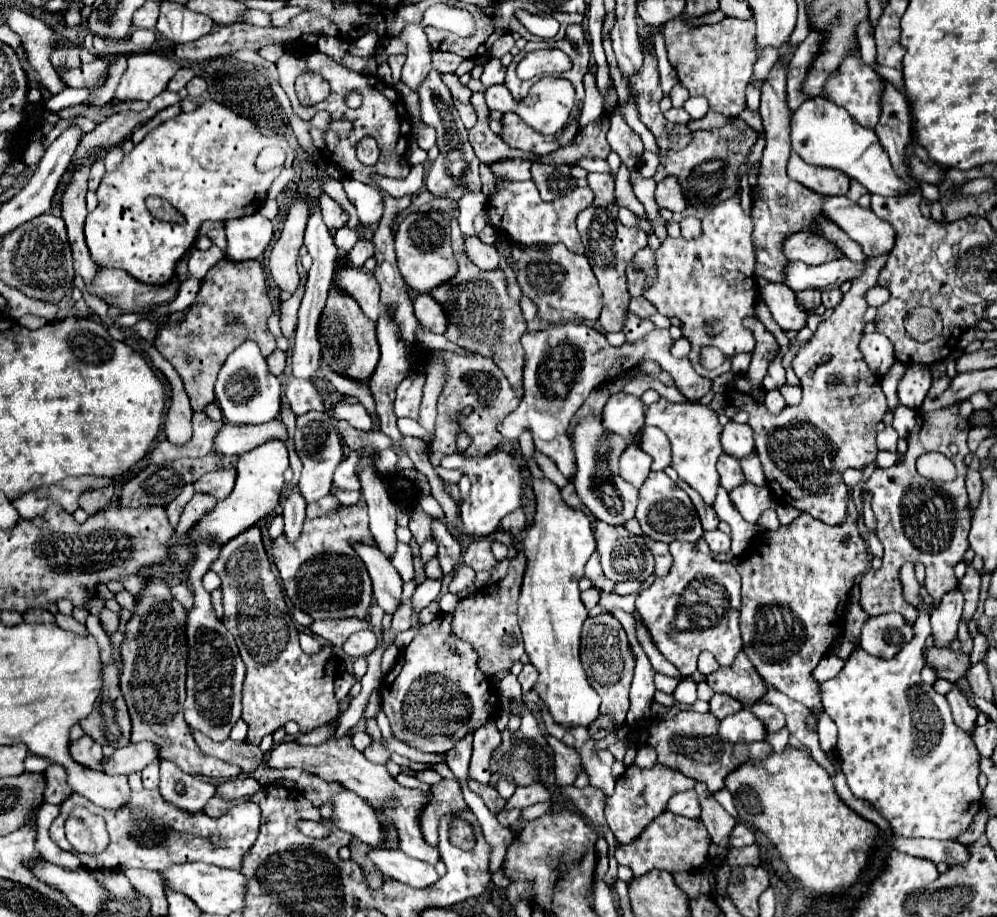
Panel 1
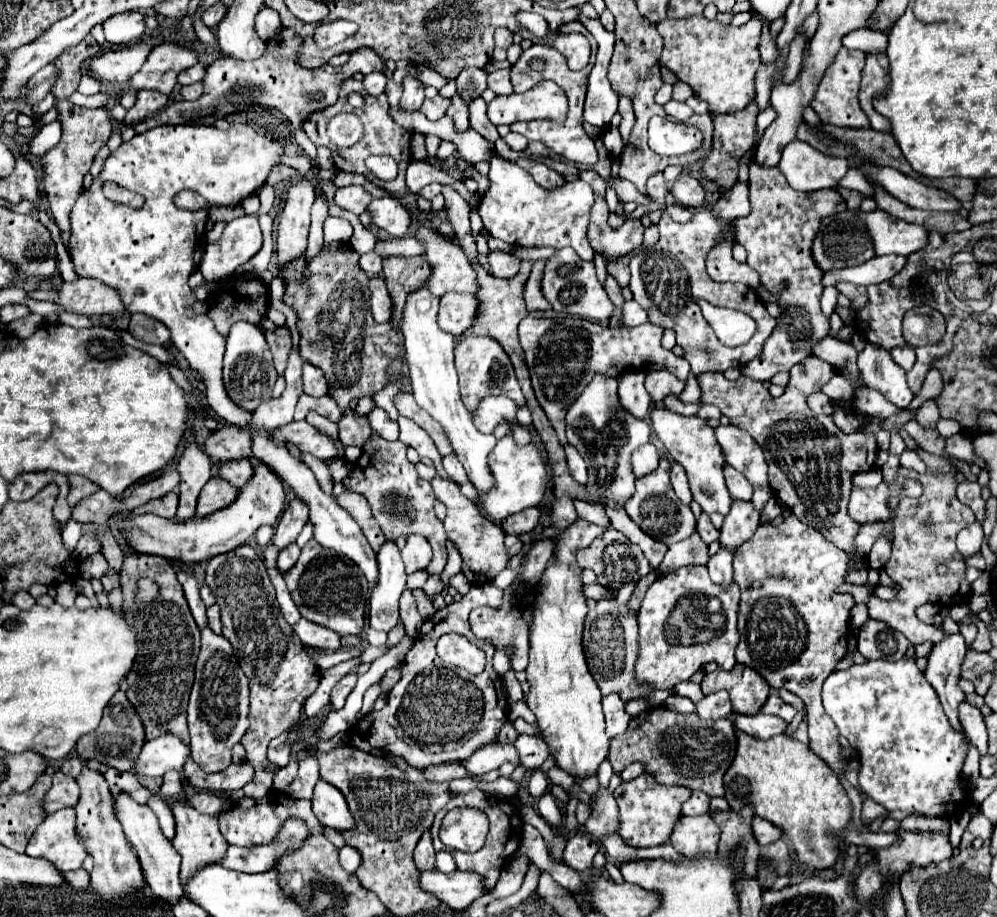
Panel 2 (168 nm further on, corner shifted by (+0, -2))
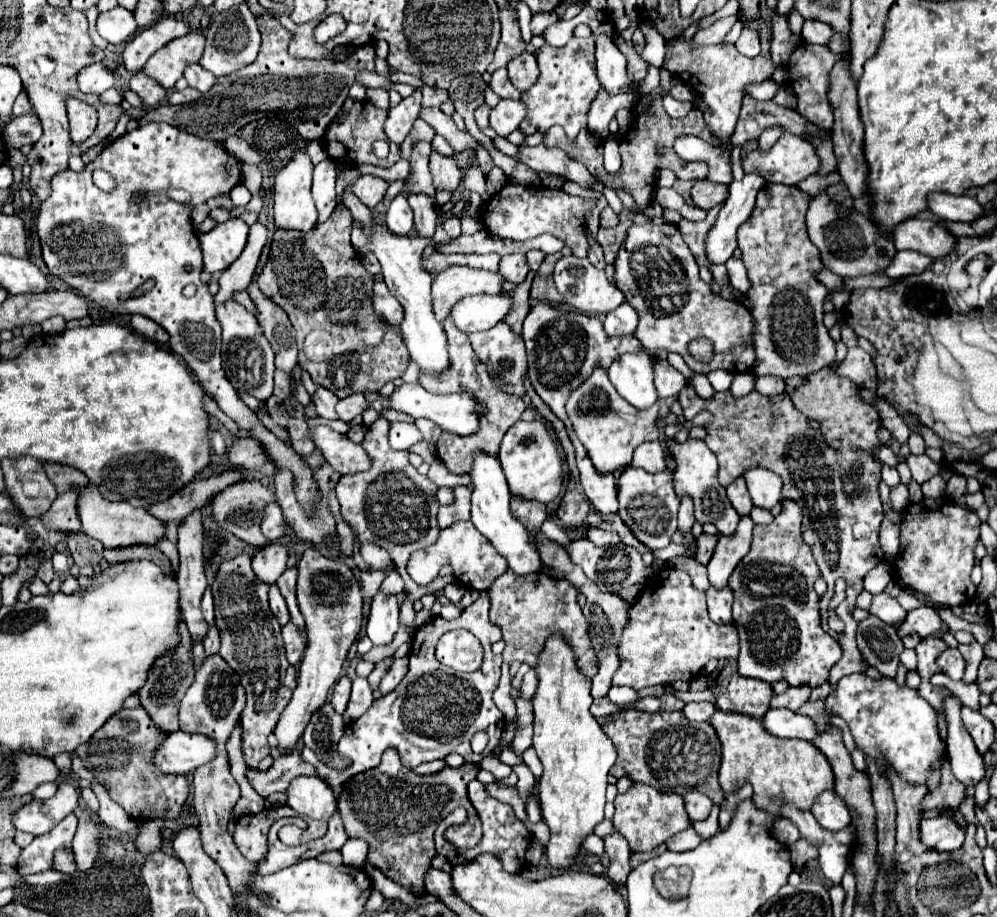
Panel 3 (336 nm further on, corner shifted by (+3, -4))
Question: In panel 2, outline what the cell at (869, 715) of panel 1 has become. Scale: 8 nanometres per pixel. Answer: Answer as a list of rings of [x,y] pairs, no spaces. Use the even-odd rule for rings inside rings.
[[[902,658],[898,662],[870,660],[862,666],[854,664],[848,670],[832,672],[824,682],[822,700],[840,734],[846,736],[850,740],[850,746],[858,750],[858,784],[886,810],[910,810],[922,812],[928,818],[944,818],[956,812],[964,800],[968,800],[968,792],[962,782],[966,742],[962,740],[960,732],[954,732],[954,728],[950,728],[938,694],[918,670],[914,658]]]

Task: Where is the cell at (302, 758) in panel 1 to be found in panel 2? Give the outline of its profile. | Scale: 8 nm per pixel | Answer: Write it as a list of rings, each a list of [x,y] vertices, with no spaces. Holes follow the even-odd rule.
[[[426,832],[426,836],[422,836],[422,842],[418,842],[416,852],[414,852],[414,862],[420,872],[436,870],[436,858],[434,858],[434,846],[432,846],[430,832]]]

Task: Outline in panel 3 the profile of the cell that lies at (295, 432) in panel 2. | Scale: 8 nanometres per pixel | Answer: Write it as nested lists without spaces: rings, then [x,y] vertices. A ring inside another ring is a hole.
[[[315,426],[309,430],[315,448],[339,474],[353,474],[369,468],[369,456],[359,444],[353,444],[345,434],[331,430],[329,426]]]

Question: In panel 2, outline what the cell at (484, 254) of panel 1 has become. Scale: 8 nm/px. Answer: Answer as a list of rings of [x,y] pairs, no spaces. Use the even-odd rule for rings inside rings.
[[[500,250],[490,252],[488,262],[490,262],[492,276],[496,276],[496,278],[512,278],[520,270],[520,260],[508,252],[500,252]]]

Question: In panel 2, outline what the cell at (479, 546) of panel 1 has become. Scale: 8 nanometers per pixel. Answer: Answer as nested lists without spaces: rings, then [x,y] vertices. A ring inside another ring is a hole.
[[[440,476],[432,480],[432,488],[436,498],[446,506],[446,518],[444,518],[444,530],[448,534],[448,540],[452,544],[456,544],[460,556],[462,556],[462,574],[472,582],[472,584],[482,584],[482,582],[490,582],[494,580],[494,576],[498,572],[502,572],[508,562],[510,556],[506,552],[504,546],[504,530],[498,524],[492,524],[488,520],[482,520],[478,508],[460,494],[458,484],[454,482],[446,482]]]

